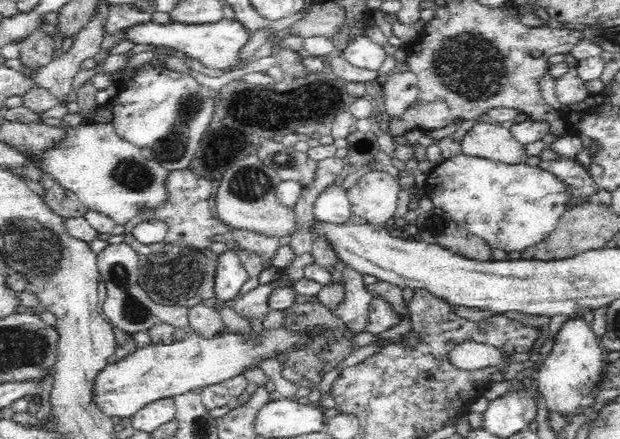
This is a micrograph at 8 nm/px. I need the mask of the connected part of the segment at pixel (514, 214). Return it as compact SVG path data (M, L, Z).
M463 153L445 160L421 182L426 189L426 197L433 201L435 208L444 211L470 234L485 240L491 248L499 248L507 253L511 250L524 251L541 242L558 225L558 218L573 208L572 200L575 200L571 188L565 182L540 167L505 165Z

